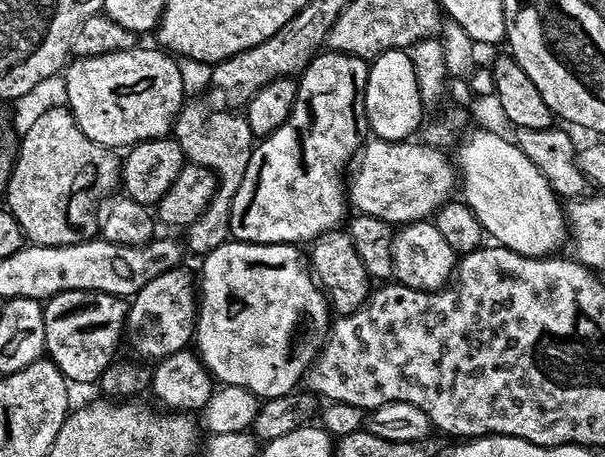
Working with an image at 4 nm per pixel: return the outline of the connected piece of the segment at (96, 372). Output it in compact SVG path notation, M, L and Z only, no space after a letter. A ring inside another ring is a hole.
M65 291L59 298L54 297L44 304L45 308L45 349L47 357L56 367L64 373L70 381L78 379L81 383L91 384L114 362L113 350L117 342L123 339L123 328L127 323L127 303L120 295L104 295L98 291L88 292L84 296L85 303L89 306L89 319L81 320L81 307L77 304L78 292Z

